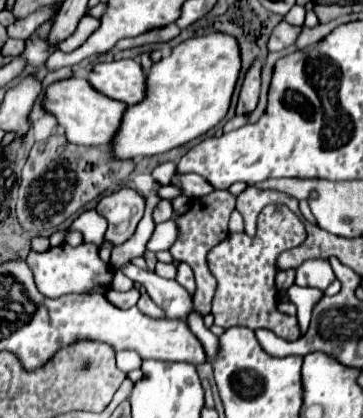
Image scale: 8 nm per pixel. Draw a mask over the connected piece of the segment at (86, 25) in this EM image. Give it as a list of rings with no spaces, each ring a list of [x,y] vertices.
[[[83,17],[81,21],[79,21],[79,25],[77,25],[77,29],[73,31],[73,35],[69,35],[69,39],[65,39],[61,45],[59,45],[59,49],[61,51],[65,51],[65,53],[69,53],[69,51],[75,51],[77,47],[81,47],[81,43],[85,43],[85,39],[89,39],[89,35],[99,27],[99,19],[93,19],[93,17]]]

